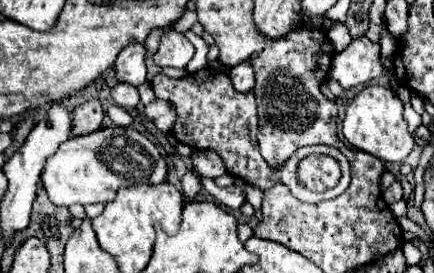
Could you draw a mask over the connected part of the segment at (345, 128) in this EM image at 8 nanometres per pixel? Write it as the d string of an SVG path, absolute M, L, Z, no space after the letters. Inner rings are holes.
M368 85L348 105L346 117L342 123L342 133L354 149L370 153L382 161L402 163L414 149L414 139L408 133L408 123L402 113L404 113L402 101L392 89Z

